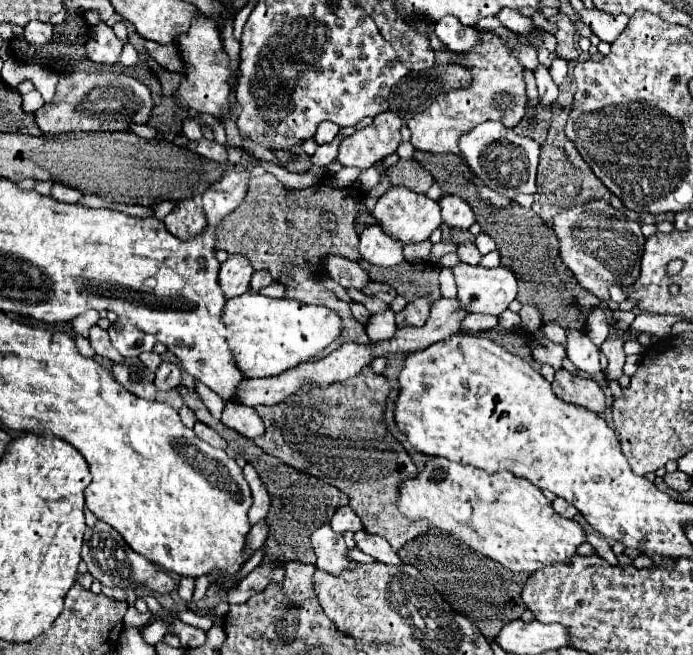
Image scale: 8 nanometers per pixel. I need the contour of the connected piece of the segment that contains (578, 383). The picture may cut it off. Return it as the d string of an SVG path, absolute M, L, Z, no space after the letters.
M558 369L552 381L552 389L556 391L556 395L560 395L562 399L588 407L594 413L602 413L606 407L606 397L602 387L590 379L590 377L582 377L582 375L574 375L566 369Z

